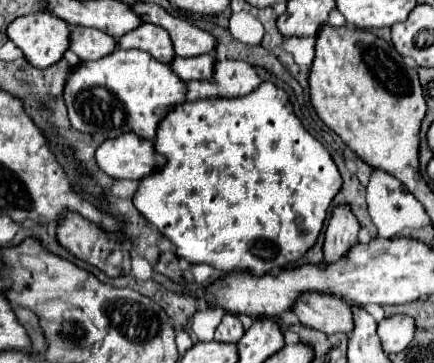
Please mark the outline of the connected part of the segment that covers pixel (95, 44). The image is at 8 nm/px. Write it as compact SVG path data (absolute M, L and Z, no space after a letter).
M73 27L71 31L71 45L69 49L81 59L81 61L95 61L101 59L115 49L115 39L99 29L91 27Z

